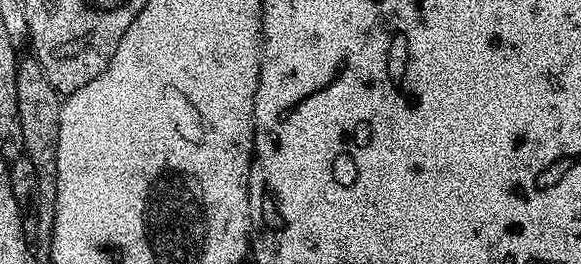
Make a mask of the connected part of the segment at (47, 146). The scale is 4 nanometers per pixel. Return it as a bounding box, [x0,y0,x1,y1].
[16,56,63,247]

